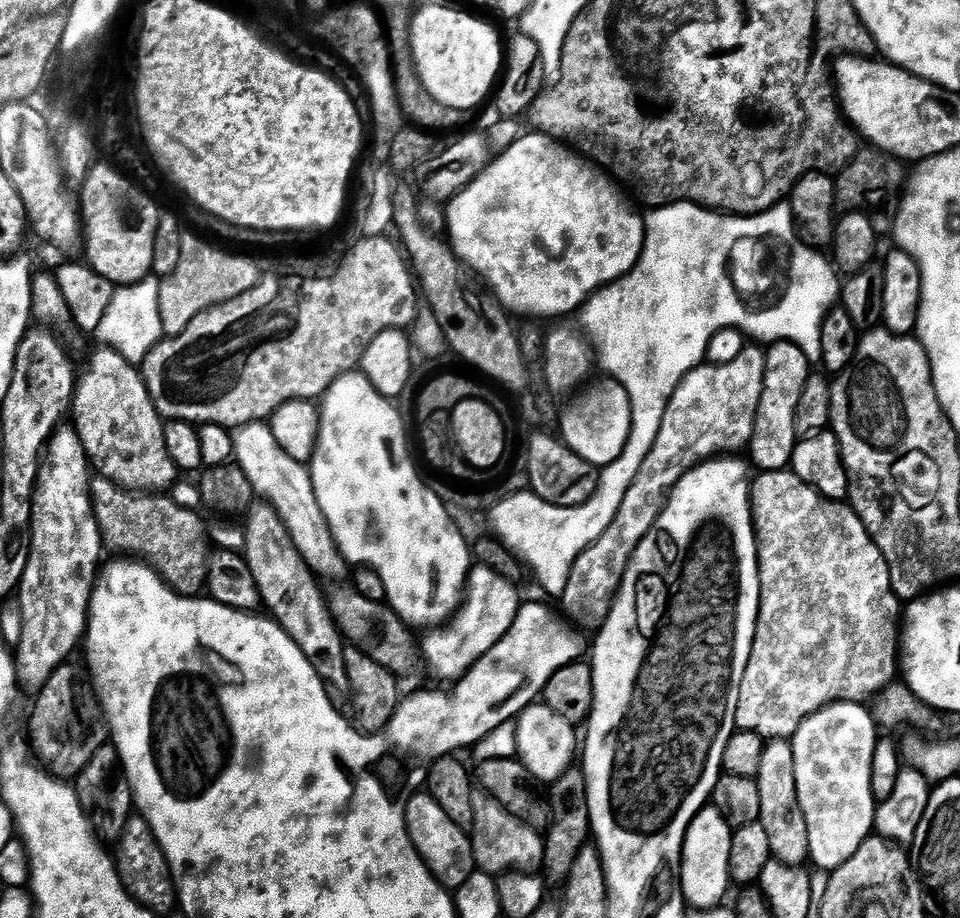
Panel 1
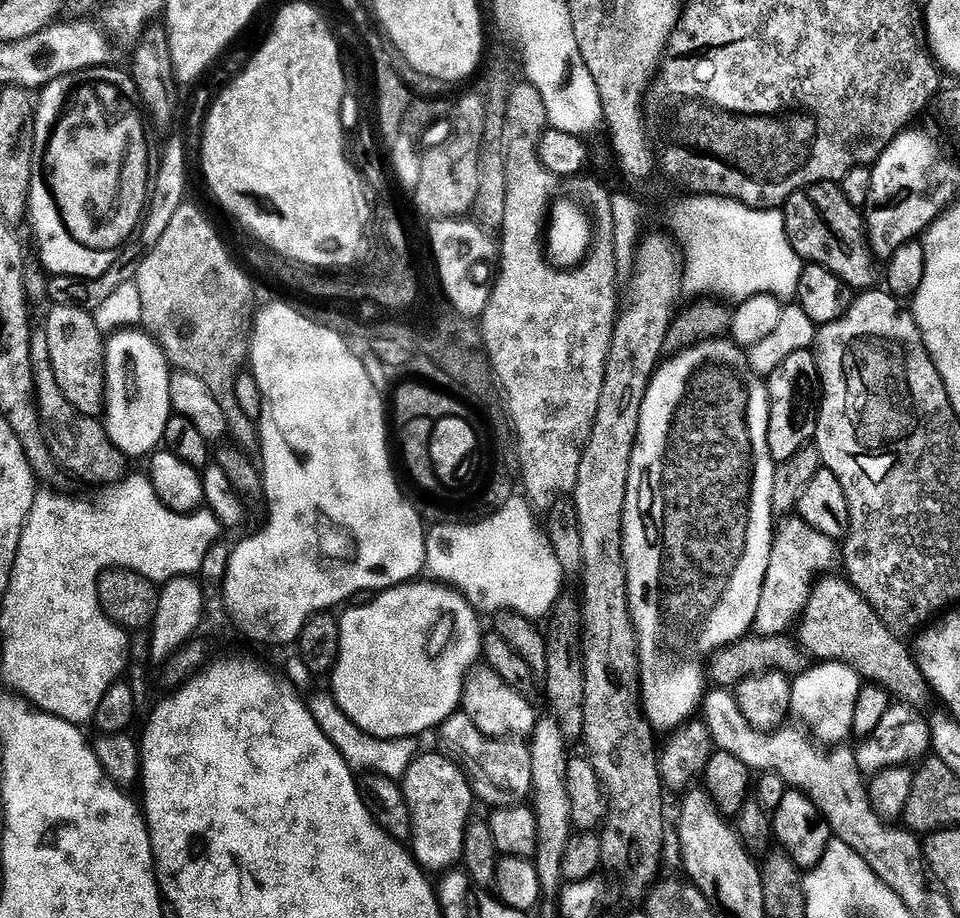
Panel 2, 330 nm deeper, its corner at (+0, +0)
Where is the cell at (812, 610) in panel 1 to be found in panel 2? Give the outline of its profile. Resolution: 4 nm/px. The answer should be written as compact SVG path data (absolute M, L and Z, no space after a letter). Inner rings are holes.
M804 519L779 521L772 538L772 549L768 554L768 565L765 568L764 583L760 586L760 597L756 603L756 617L752 619L752 628L755 635L775 636L789 631L794 622L799 621L804 614L804 607L808 605L808 599L812 593L812 587L816 584L821 574L827 573L831 566L838 560L838 544L833 537L827 536L816 528L812 528Z

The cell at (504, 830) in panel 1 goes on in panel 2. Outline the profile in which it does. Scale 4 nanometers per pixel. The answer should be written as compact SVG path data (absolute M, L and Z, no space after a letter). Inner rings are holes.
M463 710L453 712L450 718L444 720L438 729L438 735L446 747L452 748L451 759L456 761L456 765L468 777L472 795L479 803L481 800L482 803L489 804L489 809L492 810L515 808L523 805L533 795L531 750L527 743L487 736Z

